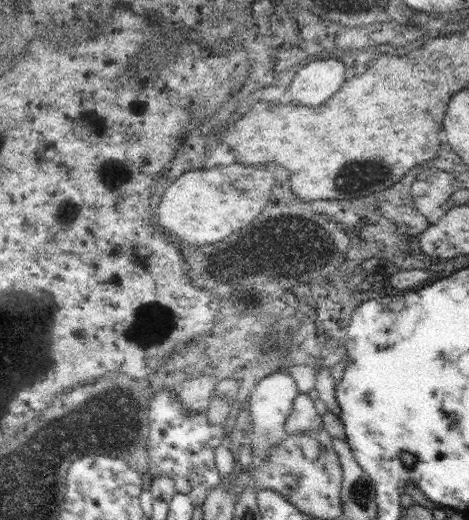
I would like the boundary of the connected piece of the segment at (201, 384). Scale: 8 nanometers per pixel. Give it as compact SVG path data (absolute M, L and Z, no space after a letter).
M211 376L195 378L195 380L185 380L183 386L176 392L181 406L185 412L191 415L199 415L199 412L206 412L209 408L210 400L214 396L216 381Z

